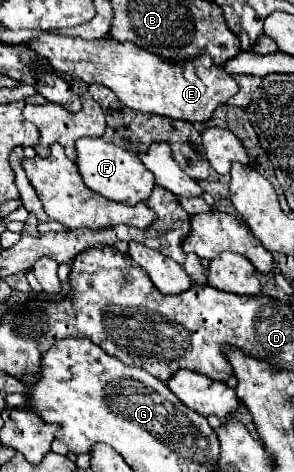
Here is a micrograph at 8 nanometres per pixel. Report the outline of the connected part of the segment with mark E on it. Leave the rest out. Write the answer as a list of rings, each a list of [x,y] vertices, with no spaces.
[[[45,33],[39,39],[35,39],[31,43],[31,49],[35,53],[39,53],[41,57],[47,57],[49,63],[53,65],[53,69],[57,69],[57,73],[61,73],[61,75],[69,73],[69,75],[79,77],[85,83],[101,83],[101,85],[109,87],[119,97],[119,101],[125,103],[129,109],[135,109],[141,113],[165,115],[165,117],[181,119],[181,121],[189,121],[189,123],[207,123],[213,117],[213,111],[219,105],[225,105],[239,91],[239,85],[235,83],[235,79],[223,67],[215,65],[213,59],[205,53],[199,57],[193,57],[189,61],[169,63],[145,49],[137,49],[137,45],[133,45],[133,43],[119,43],[113,39],[85,41],[79,37],[63,37],[63,35],[51,35],[51,33]]]

